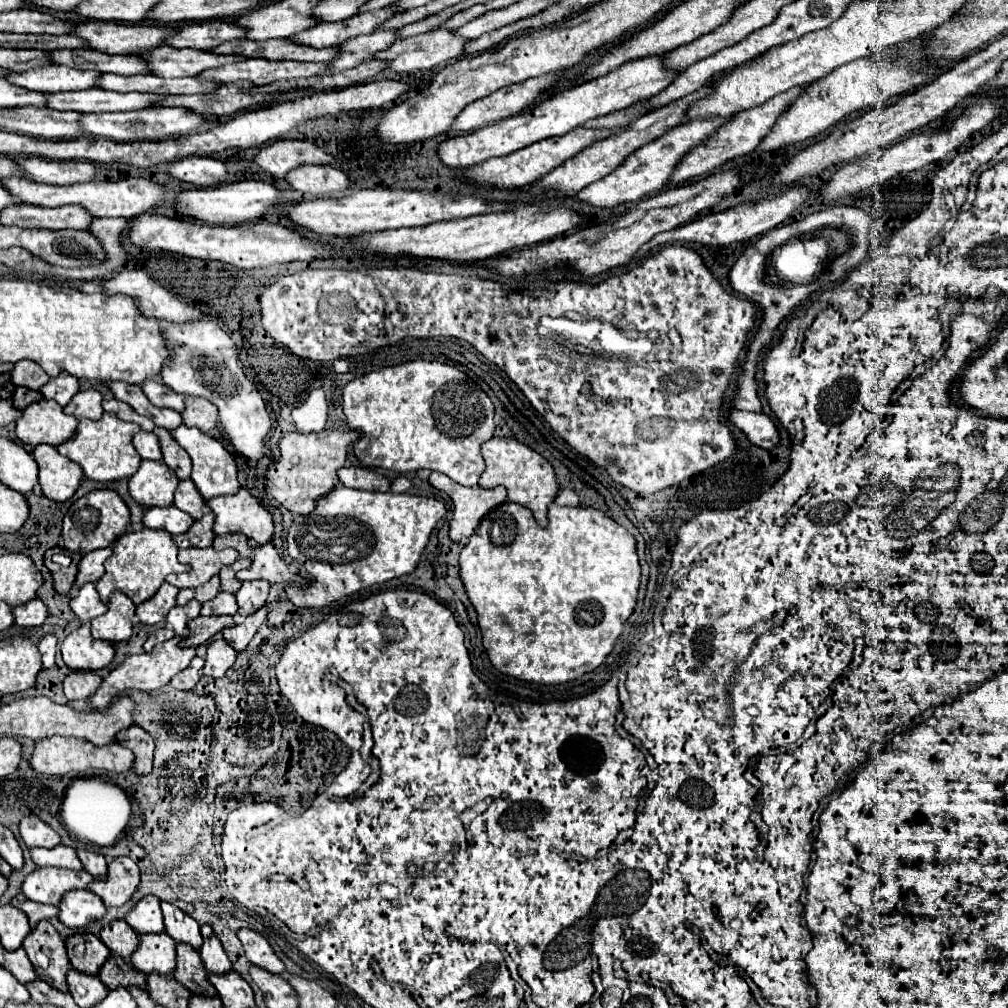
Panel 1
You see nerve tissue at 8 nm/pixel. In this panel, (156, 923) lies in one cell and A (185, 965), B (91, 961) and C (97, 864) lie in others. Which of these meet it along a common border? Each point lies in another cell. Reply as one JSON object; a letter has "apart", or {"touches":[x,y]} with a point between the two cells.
{"A":"apart","B":"apart","C":"apart"}

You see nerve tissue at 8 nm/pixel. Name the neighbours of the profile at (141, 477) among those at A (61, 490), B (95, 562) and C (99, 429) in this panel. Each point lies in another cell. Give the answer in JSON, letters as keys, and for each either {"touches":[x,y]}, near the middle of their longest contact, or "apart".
{"A":"apart","B":"apart","C":{"touches":[136,469]}}

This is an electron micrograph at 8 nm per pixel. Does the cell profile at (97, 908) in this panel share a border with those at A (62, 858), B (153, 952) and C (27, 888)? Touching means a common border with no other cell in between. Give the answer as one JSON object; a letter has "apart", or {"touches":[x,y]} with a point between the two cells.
{"A":"apart","B":"apart","C":{"touches":[68,891]}}

